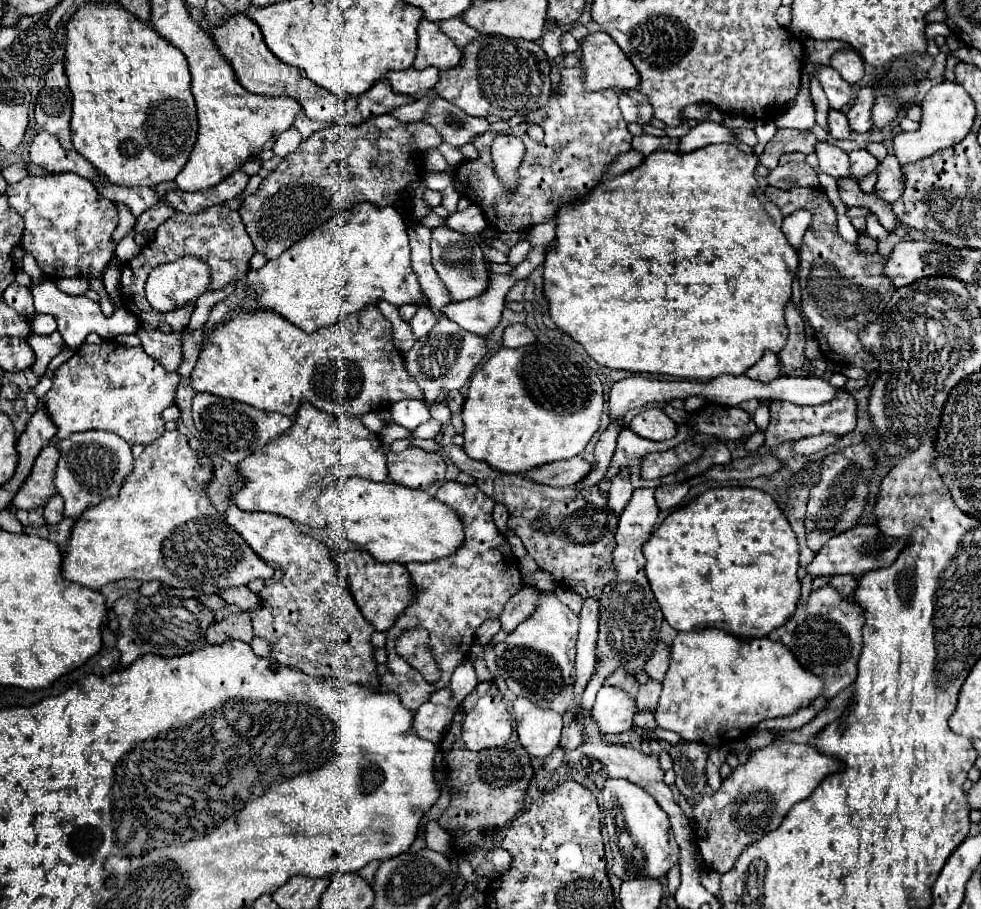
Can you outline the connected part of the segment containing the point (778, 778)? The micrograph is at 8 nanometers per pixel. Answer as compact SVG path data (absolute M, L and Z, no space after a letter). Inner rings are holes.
M776 741L754 751L748 763L738 765L732 775L722 781L722 787L714 795L704 795L694 805L696 845L704 863L718 873L726 873L736 863L744 847L752 845L760 839L760 835L774 831L796 803L810 797L824 777L840 769L840 761L820 753L808 743L798 745Z

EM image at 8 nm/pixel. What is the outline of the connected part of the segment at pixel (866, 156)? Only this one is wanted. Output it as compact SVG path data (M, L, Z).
M866 149L852 151L850 153L850 163L852 163L852 173L856 175L854 177L856 181L860 181L864 175L868 175L870 171L874 171L874 167L876 167L874 155L870 155Z

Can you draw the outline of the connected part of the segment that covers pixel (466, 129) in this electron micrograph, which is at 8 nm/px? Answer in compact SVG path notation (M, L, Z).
M442 97L434 99L424 121L434 125L442 133L444 141L456 147L472 143L476 135L484 135L486 131L490 131L490 123L486 117L472 117Z

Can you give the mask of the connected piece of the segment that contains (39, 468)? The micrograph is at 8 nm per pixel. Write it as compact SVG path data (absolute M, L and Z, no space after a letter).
M48 445L42 449L40 457L34 463L34 469L26 483L20 487L20 491L14 497L14 509L38 509L48 503L50 495L56 495L56 485L54 485L54 473L56 473L56 463L60 459L60 449L56 445Z

